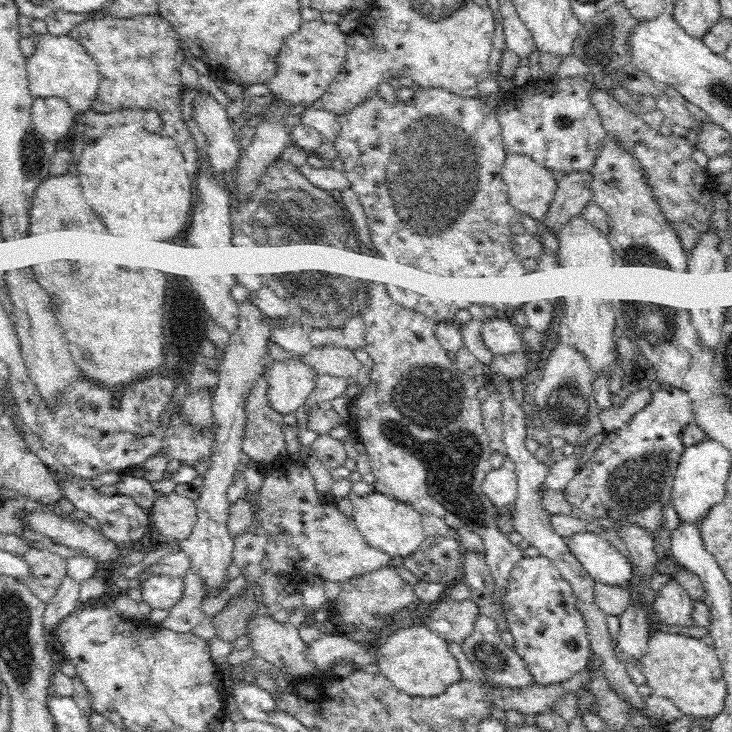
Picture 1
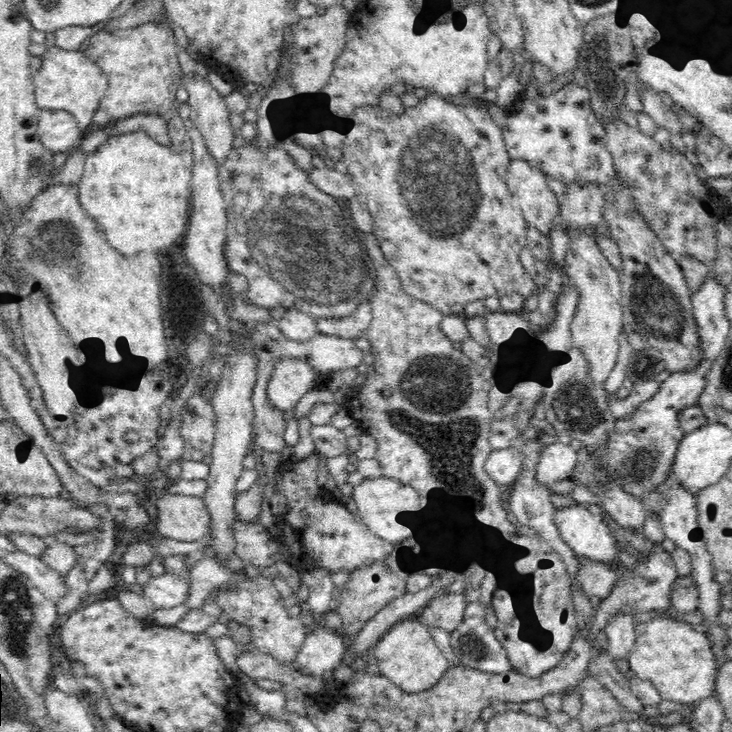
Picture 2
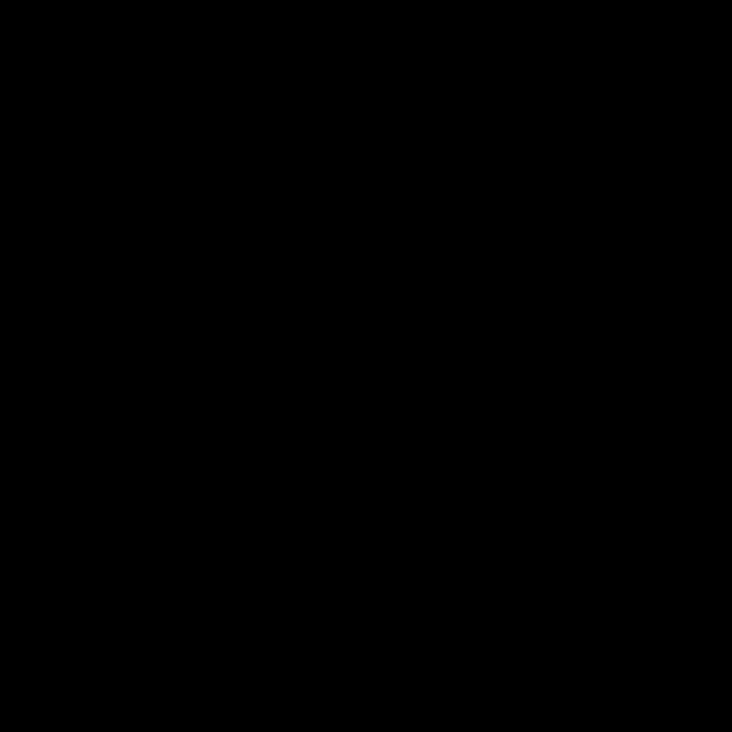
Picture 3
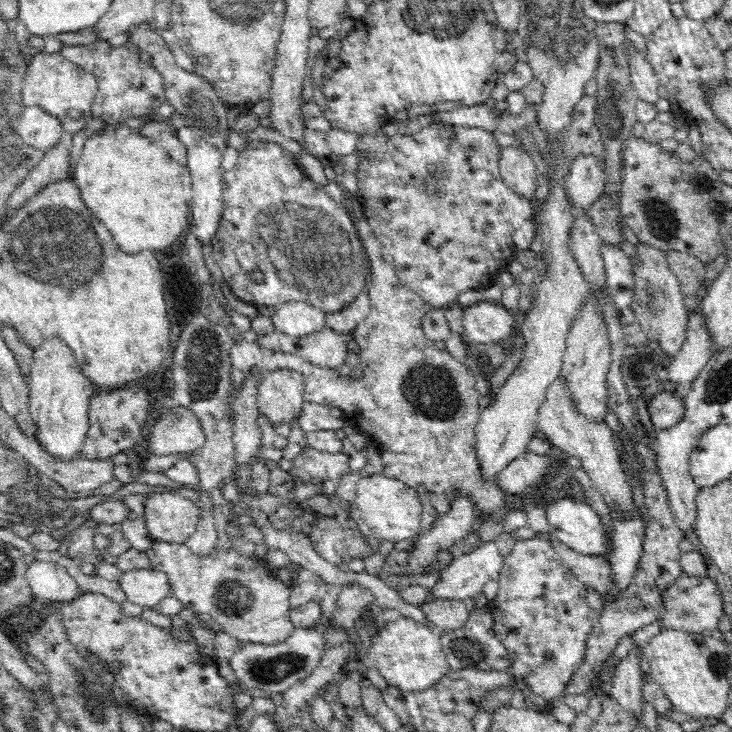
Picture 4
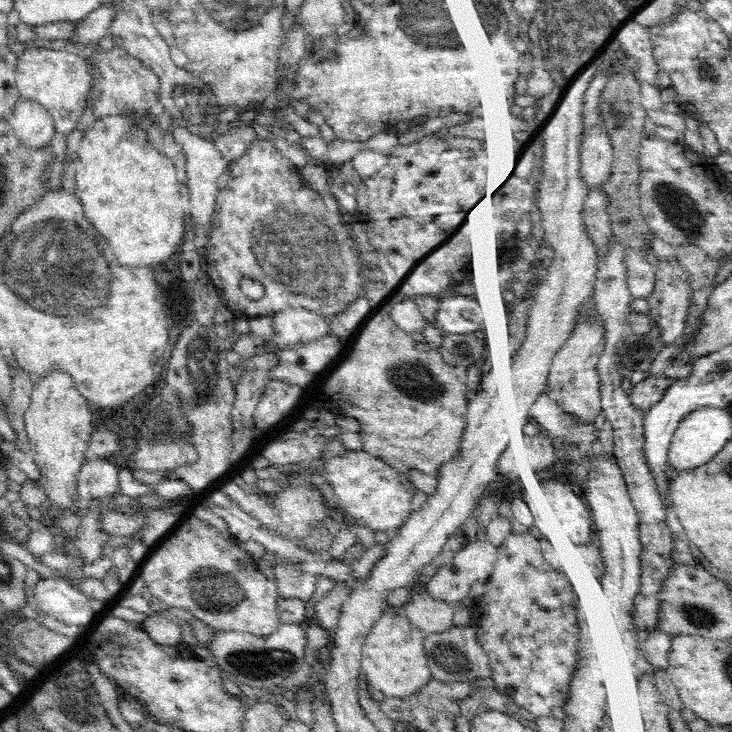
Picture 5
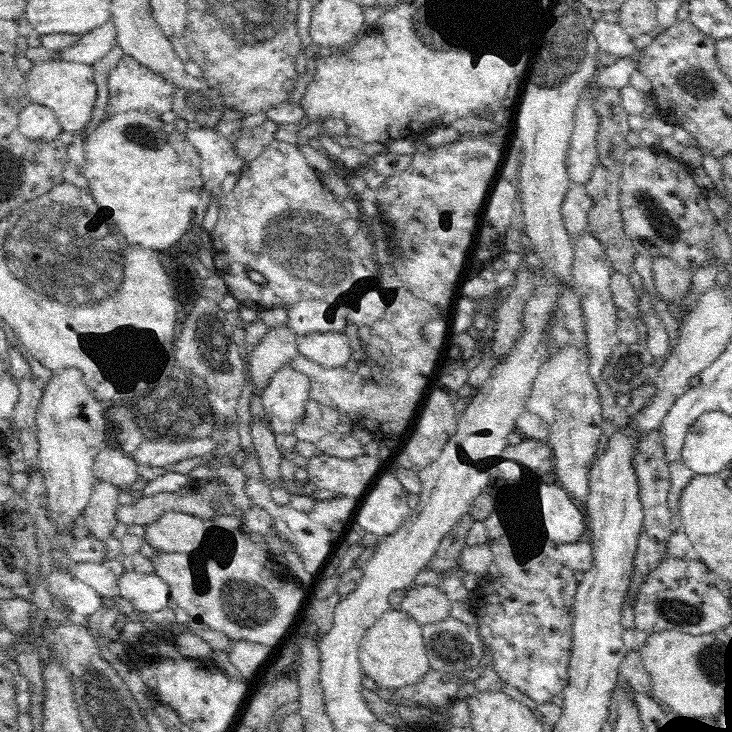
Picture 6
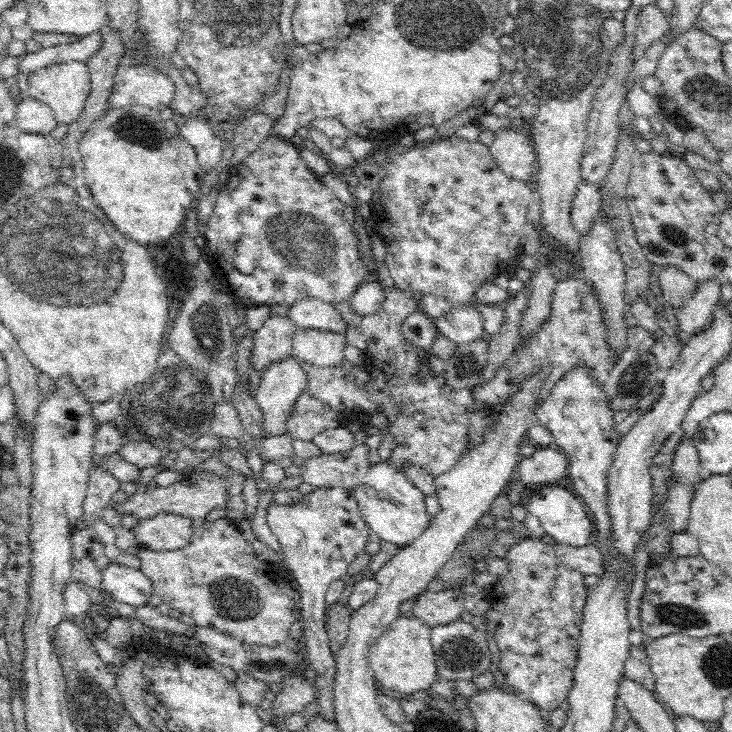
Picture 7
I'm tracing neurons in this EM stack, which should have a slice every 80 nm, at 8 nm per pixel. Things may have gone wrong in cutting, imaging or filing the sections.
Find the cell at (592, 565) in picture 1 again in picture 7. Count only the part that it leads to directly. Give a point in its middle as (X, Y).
(560, 510)

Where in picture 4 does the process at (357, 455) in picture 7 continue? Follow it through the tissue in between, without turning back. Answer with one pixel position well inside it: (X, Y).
(309, 464)

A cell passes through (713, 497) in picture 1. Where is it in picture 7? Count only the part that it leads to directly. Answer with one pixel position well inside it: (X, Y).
(724, 440)

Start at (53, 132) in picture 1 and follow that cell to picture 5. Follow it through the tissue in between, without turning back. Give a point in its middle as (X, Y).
(30, 121)

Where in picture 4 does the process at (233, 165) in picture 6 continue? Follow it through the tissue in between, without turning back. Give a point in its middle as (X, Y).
(204, 161)

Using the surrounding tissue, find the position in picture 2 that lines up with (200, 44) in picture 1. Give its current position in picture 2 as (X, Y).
(203, 43)

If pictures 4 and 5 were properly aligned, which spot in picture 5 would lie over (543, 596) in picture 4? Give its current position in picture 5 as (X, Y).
(530, 600)

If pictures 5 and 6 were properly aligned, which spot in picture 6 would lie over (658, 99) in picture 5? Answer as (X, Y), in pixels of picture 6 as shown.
(642, 106)

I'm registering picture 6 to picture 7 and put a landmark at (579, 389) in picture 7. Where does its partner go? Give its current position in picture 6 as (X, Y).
(564, 382)

